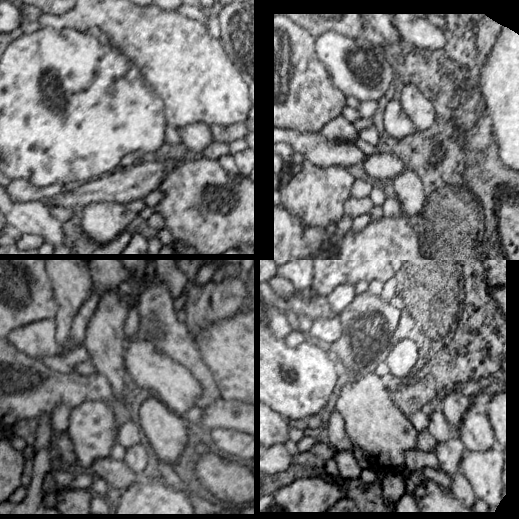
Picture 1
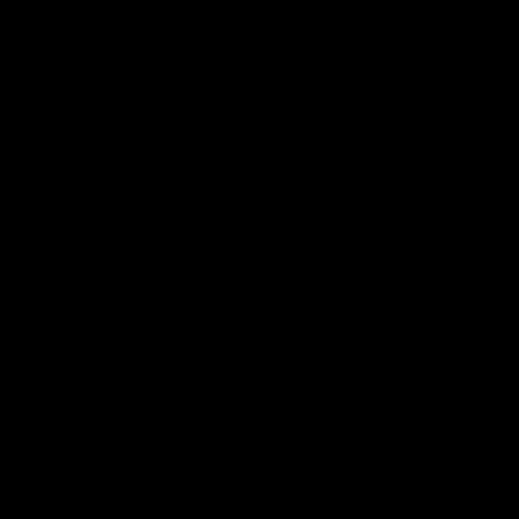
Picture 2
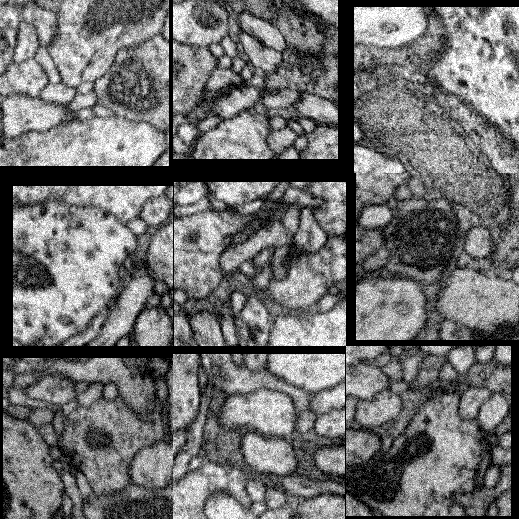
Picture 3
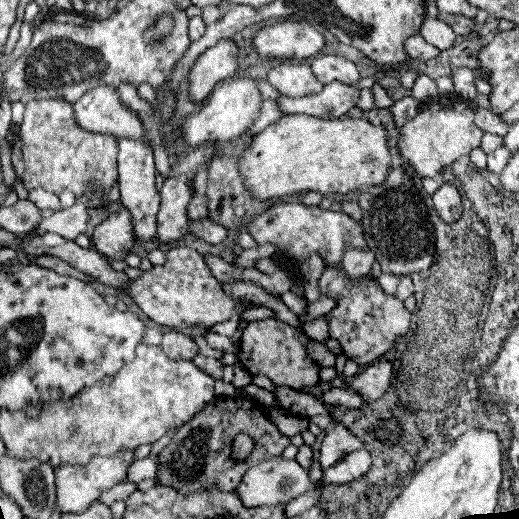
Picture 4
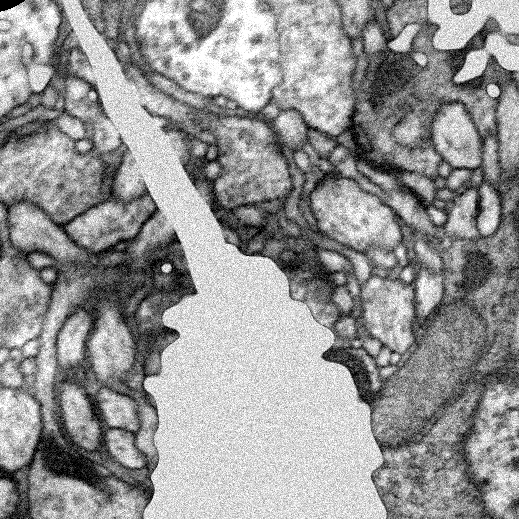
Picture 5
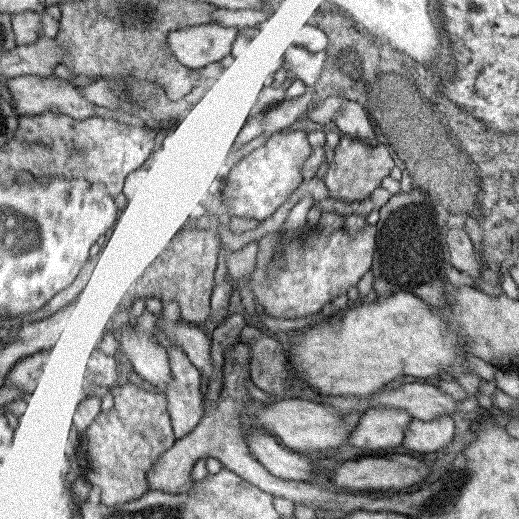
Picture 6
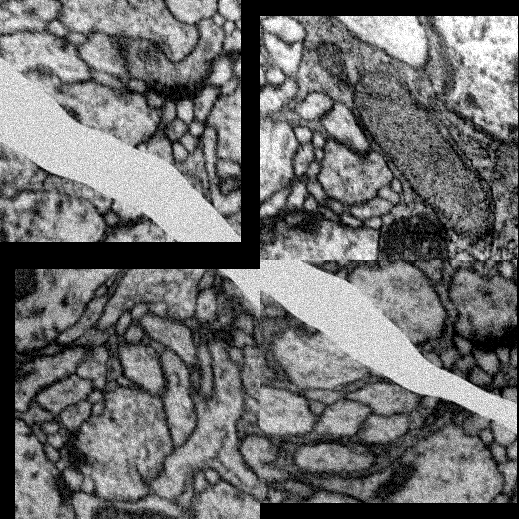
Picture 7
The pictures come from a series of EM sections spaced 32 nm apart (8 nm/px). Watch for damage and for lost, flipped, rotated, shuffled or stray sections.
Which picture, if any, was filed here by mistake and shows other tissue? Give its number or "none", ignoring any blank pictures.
none

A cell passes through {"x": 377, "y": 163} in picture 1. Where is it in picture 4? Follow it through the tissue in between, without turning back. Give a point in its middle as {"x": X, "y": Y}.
{"x": 347, "y": 397}

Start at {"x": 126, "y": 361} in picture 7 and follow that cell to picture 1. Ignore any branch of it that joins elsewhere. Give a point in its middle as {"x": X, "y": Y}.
{"x": 105, "y": 219}

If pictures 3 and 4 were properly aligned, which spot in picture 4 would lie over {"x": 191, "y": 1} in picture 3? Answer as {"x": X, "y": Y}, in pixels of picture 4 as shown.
{"x": 276, "y": 503}

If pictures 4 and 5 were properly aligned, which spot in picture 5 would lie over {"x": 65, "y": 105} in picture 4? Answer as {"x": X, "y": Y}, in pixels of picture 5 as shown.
{"x": 2, "y": 197}

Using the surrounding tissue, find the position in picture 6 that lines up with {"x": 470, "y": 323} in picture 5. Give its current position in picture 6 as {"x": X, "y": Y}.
{"x": 385, "y": 85}

